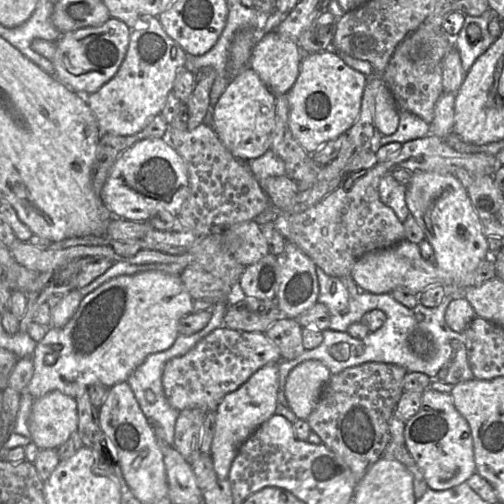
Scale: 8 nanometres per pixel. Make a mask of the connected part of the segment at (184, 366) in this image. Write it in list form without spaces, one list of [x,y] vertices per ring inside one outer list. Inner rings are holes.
[[[226,327],[209,333],[185,355],[168,361],[162,385],[169,404],[182,412],[192,408],[216,410],[222,399],[265,365],[282,361],[280,349],[265,333],[246,332]]]

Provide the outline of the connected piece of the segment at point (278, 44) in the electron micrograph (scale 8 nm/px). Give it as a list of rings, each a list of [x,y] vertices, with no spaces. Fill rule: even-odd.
[[[276,31],[262,32],[249,67],[277,97],[287,94],[295,84],[303,51],[297,42],[280,36]]]

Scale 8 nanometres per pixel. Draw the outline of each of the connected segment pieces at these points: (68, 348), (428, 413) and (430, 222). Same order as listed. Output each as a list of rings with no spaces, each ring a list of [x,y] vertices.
[[[145,271],[115,277],[86,295],[78,310],[63,327],[47,327],[44,338],[32,354],[34,372],[26,392],[40,398],[58,390],[73,398],[81,396],[89,386],[103,384],[109,388],[127,381],[130,374],[154,353],[169,349],[179,336],[178,323],[192,312],[194,300],[179,275],[160,271]]]
[[[427,388],[419,411],[405,423],[405,446],[424,475],[429,489],[442,491],[466,482],[476,472],[473,437],[466,419],[454,406],[451,394]]]
[[[416,171],[412,173],[410,183],[405,186],[407,187],[406,204],[410,214],[422,228],[425,239],[433,247],[434,264],[438,268],[456,275],[458,278],[465,278],[468,274],[473,273],[488,256],[488,246],[478,214],[472,205],[467,189],[460,180],[453,174]]]

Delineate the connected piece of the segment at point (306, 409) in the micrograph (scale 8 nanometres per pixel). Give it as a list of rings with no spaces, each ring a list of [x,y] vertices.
[[[307,360],[289,373],[285,396],[298,419],[306,420],[318,404],[331,373],[319,360]]]

